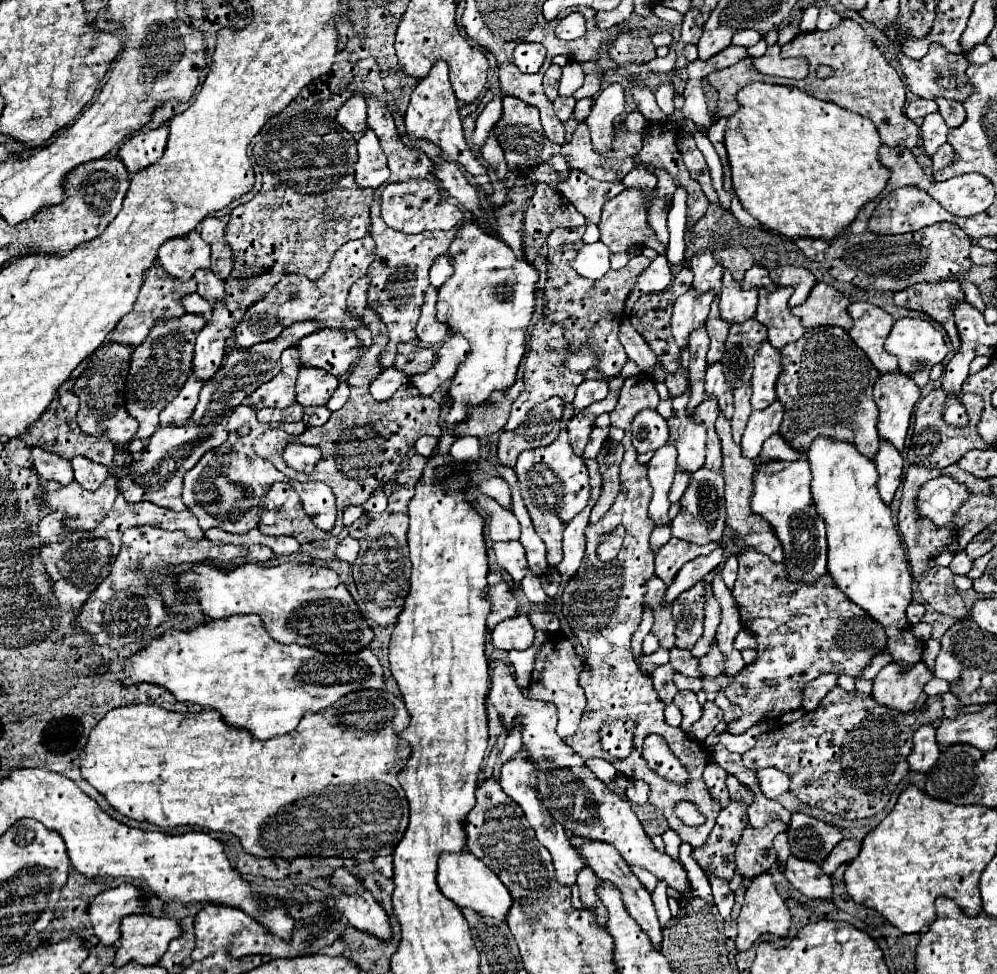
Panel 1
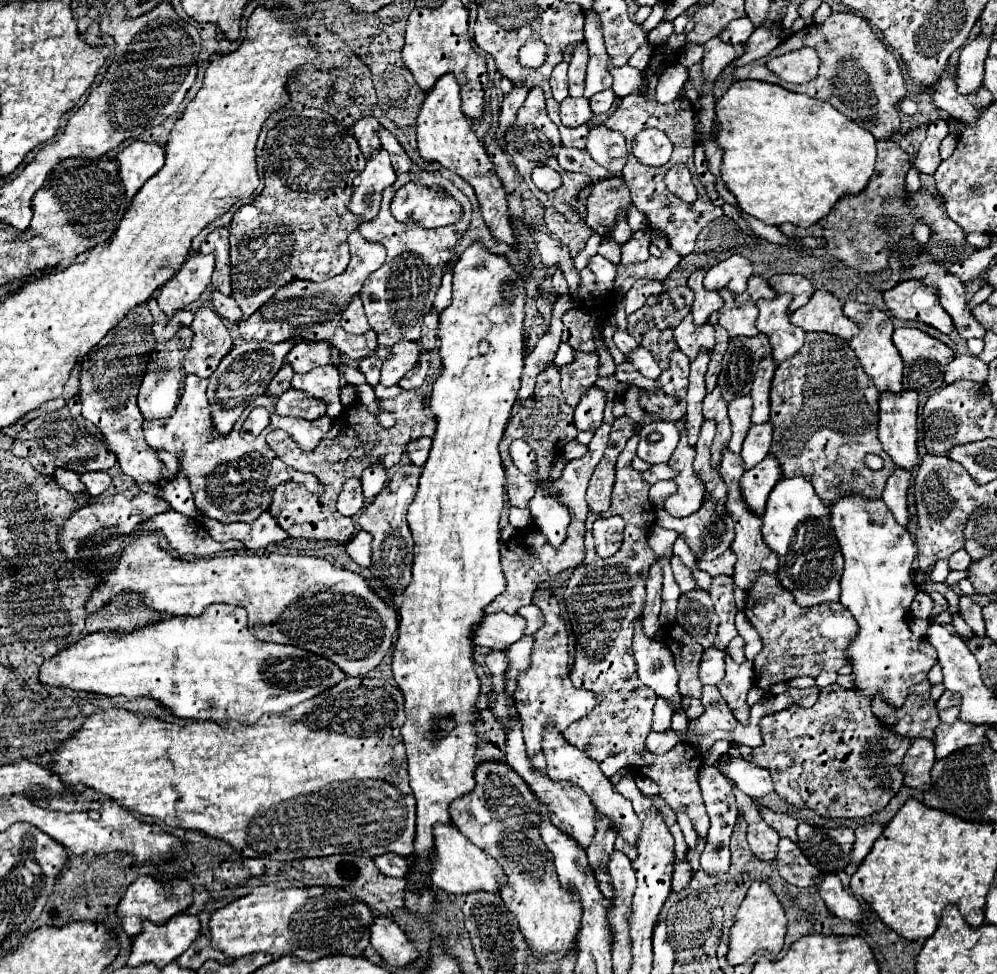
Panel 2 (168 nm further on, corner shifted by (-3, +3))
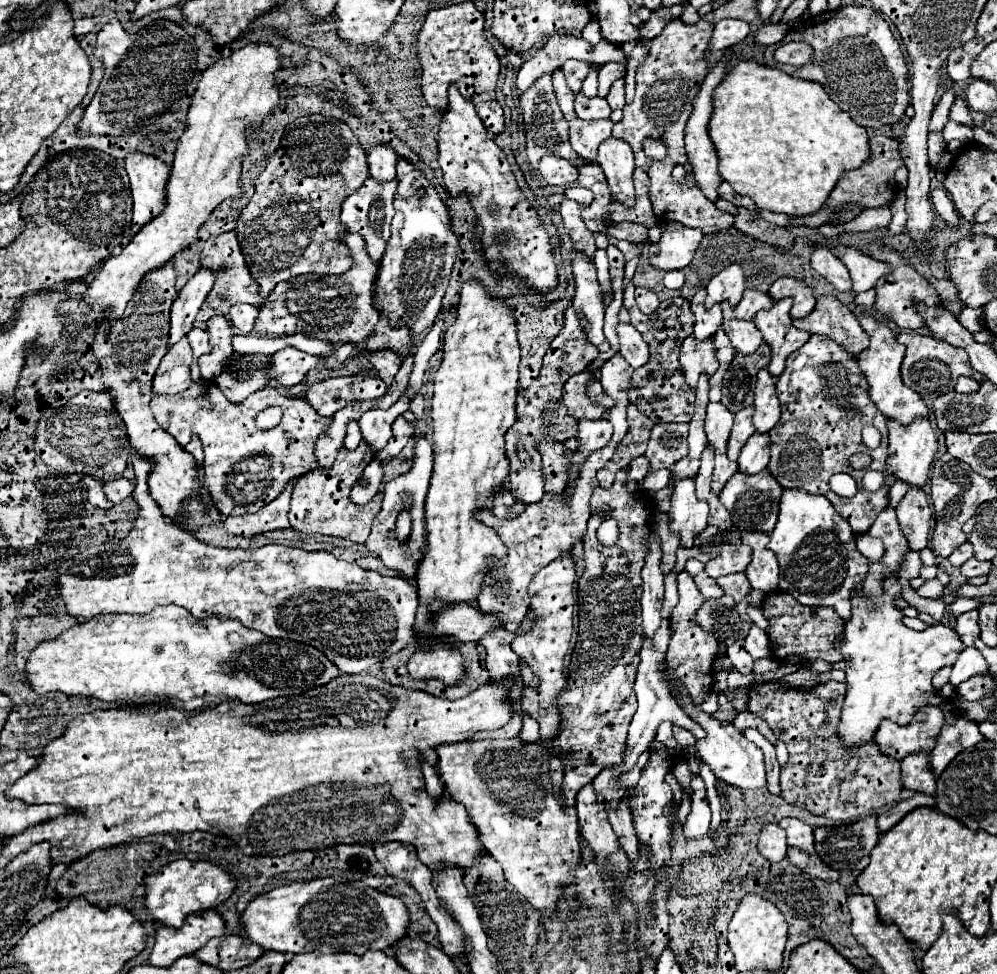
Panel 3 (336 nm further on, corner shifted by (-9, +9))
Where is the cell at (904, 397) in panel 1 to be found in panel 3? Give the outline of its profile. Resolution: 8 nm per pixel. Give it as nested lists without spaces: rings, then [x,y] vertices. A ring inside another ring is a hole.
[[[923,418],[923,422],[913,422],[913,426],[899,426],[899,422],[887,422],[889,426],[889,458],[887,458],[887,472],[895,478],[923,488],[929,480],[929,468],[937,454],[937,436],[929,424],[929,420]]]

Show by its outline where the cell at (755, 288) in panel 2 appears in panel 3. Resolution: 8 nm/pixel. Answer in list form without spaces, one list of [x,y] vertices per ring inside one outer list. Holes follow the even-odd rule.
[[[745,290],[741,302],[735,306],[735,316],[753,320],[759,310],[767,310],[771,306],[773,306],[773,300],[767,294],[759,290]]]

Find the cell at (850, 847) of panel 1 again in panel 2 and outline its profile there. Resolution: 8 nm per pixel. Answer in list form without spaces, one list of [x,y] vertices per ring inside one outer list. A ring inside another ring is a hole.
[[[867,824],[855,830],[855,842],[851,848],[851,864],[859,864],[871,850],[873,842],[881,836],[883,826],[879,824]]]

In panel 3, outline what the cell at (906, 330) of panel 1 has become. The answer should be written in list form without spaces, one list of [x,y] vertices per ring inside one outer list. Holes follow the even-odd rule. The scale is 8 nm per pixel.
[[[903,332],[897,336],[897,342],[905,344],[905,358],[901,362],[901,378],[903,384],[909,386],[911,390],[915,390],[931,408],[933,400],[941,394],[947,394],[949,390],[955,388],[957,378],[961,376],[973,376],[973,368],[969,364],[967,352],[947,346],[945,342],[939,342],[931,336],[923,336],[923,334],[915,334],[915,332]]]

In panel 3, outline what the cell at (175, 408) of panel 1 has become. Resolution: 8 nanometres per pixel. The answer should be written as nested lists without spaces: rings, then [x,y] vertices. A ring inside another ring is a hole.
[[[207,380],[193,382],[191,388],[175,396],[155,396],[151,400],[151,410],[161,428],[171,436],[179,436],[179,428],[173,432],[173,422],[181,422],[185,434],[197,434],[201,438],[205,450],[205,488],[215,508],[225,516],[259,512],[283,492],[283,486],[291,478],[315,470],[313,446],[319,438],[319,430],[331,424],[331,418],[319,416],[309,402],[303,398],[285,398],[277,388],[267,386],[251,394],[245,402],[231,404],[223,392]],[[269,406],[279,406],[283,418],[275,428],[259,430],[255,426],[255,416]]]

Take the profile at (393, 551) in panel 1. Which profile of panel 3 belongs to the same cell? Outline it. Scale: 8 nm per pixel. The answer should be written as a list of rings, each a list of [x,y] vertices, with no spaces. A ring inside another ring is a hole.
[[[403,510],[399,514],[399,518],[397,518],[397,530],[395,532],[397,532],[399,540],[405,540],[409,536],[409,532],[411,532],[411,518],[409,518],[407,510]]]

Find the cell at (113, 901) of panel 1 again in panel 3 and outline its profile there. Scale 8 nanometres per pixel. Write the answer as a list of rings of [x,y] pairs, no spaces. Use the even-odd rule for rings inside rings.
[[[177,860],[163,866],[157,874],[149,878],[145,908],[153,914],[159,924],[167,926],[183,926],[185,918],[195,912],[205,912],[223,904],[233,890],[237,888],[237,880],[223,868],[207,862],[207,860]]]

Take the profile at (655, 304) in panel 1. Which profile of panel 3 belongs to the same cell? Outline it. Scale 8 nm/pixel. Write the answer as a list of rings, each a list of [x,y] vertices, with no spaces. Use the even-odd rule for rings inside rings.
[[[633,282],[628,283],[624,290],[623,306],[630,314],[631,324],[641,332],[643,340],[647,342],[651,358],[643,368],[633,372],[629,402],[635,404],[637,410],[643,412],[647,418],[651,418],[655,424],[691,422],[695,412],[695,392],[683,382],[683,372],[679,370],[679,346],[691,334],[693,326],[689,302],[685,302],[683,298],[669,298],[661,302],[653,314],[647,316],[642,314],[636,305],[635,288]]]

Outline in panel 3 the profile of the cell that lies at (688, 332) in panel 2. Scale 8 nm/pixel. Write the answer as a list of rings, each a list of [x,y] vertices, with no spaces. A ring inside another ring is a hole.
[[[693,336],[685,338],[683,346],[681,346],[681,370],[683,370],[685,382],[693,390],[695,390],[701,374],[707,374],[711,378],[717,370],[713,338],[709,338],[707,342],[695,342]]]

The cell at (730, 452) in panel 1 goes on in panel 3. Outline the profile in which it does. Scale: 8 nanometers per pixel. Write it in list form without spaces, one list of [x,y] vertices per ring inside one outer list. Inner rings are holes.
[[[743,532],[741,540],[753,548],[753,560],[745,570],[751,588],[759,588],[763,592],[775,590],[779,584],[779,566],[775,562],[775,554],[767,550],[769,536],[763,532]]]

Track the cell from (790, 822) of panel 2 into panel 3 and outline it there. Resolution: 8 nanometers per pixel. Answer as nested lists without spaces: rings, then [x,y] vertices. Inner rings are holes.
[[[785,818],[779,822],[779,826],[787,832],[787,846],[799,848],[801,852],[815,854],[815,840],[813,840],[813,828],[797,818]]]

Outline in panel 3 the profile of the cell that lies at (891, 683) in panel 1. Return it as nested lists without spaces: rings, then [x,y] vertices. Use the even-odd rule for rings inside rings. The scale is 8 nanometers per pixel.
[[[937,706],[919,708],[913,722],[899,726],[895,722],[883,720],[881,730],[877,732],[877,746],[881,754],[887,754],[895,760],[903,760],[915,752],[931,752],[935,738],[943,726],[943,712]]]

